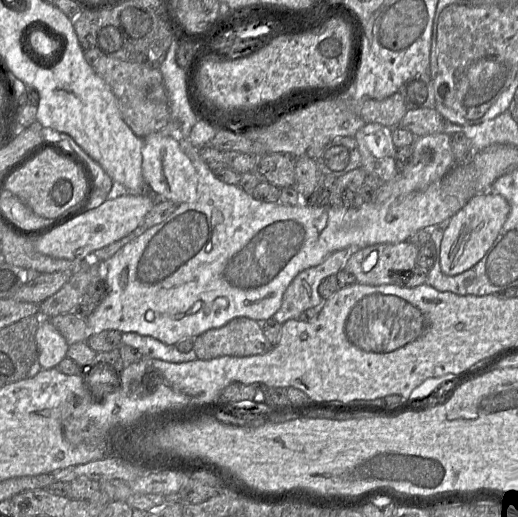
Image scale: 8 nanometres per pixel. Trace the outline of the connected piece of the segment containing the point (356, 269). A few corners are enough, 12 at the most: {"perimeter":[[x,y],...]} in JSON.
{"perimeter":[[408,240],[351,252],[344,269],[360,284],[395,284],[414,268],[419,247]]}

